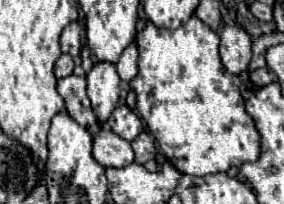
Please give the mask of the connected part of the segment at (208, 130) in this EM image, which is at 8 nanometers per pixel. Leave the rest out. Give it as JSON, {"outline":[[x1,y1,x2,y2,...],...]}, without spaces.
{"outline":[[191,16,177,30,157,28,147,22,147,28,135,38,139,46,139,74,131,82,137,92,137,114,155,136,167,160,183,174,207,176,225,172,229,166,241,166,259,158,259,132,253,118,245,112,245,102,239,92,239,76,229,74,219,58,219,34]]}

